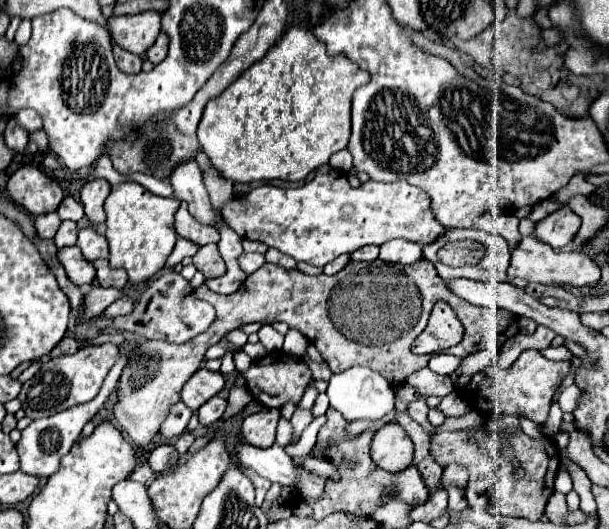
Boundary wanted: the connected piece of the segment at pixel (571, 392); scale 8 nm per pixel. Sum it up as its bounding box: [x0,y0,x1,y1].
[559,385,585,411]

